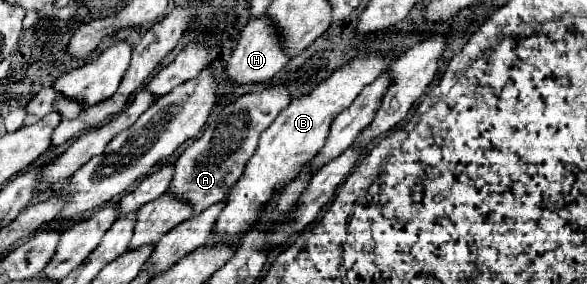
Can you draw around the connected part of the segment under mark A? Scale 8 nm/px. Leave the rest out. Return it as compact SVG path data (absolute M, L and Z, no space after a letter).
M264 85L258 93L246 93L230 105L220 107L200 137L194 139L178 157L174 177L166 193L188 203L192 207L192 215L200 215L210 205L220 203L228 195L230 187L240 179L246 161L254 155L260 133L272 125L272 121L284 107L290 105L290 101L288 87Z

